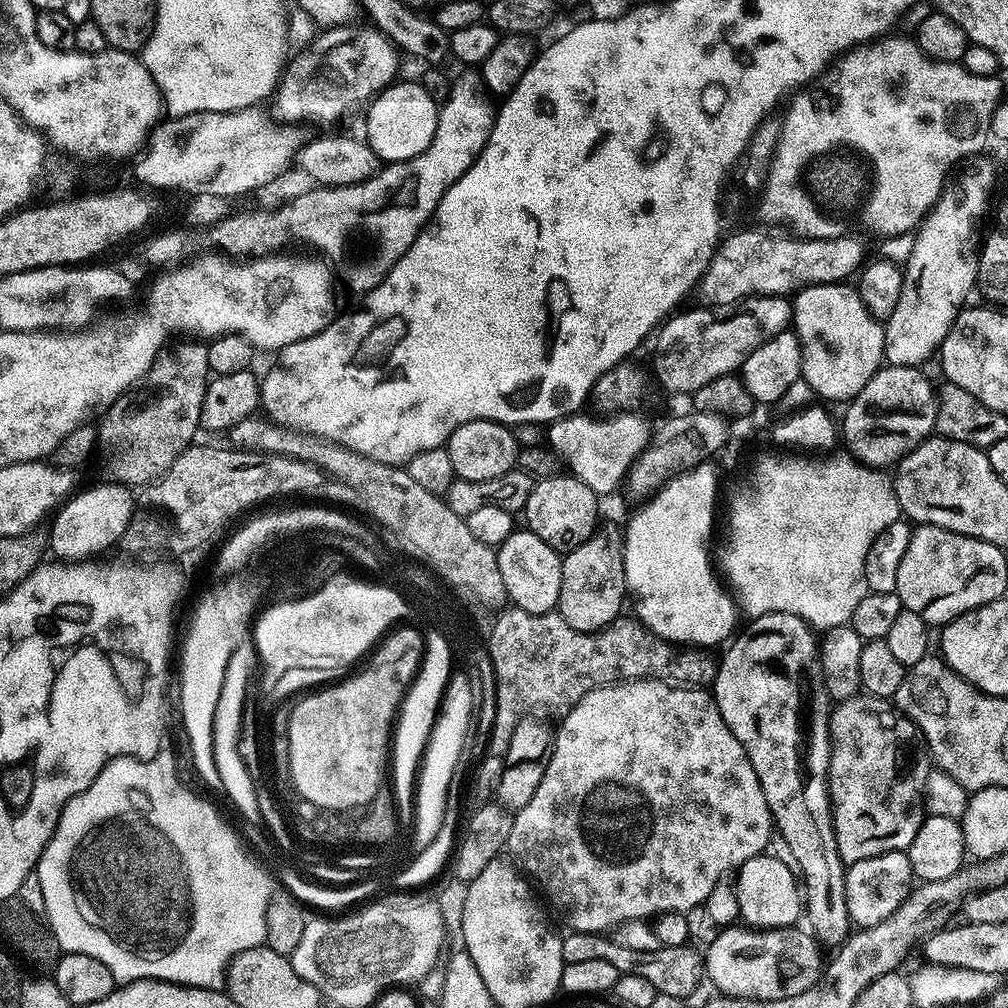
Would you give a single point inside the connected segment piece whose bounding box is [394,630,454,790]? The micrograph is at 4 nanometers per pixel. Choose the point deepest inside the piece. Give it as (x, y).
(419, 709)

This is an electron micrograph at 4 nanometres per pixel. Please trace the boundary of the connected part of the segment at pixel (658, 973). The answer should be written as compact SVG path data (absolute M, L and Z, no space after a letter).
M569 931L562 939L562 958L565 964L570 962L587 962L587 960L598 958L602 962L610 962L614 970L620 973L637 972L646 978L654 986L654 990L661 997L673 996L680 1000L688 996L700 984L700 979L705 979L704 957L701 949L685 946L683 948L662 948L653 952L639 952L638 950L626 950L618 946L607 935L595 932Z

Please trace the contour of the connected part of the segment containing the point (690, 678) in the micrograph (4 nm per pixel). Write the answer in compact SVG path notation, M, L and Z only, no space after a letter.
M512 606L500 612L486 633L486 647L496 675L497 692L497 714L489 734L487 751L492 754L507 752L514 726L521 716L529 710L536 710L539 704L563 709L577 704L587 692L601 688L603 684L618 684L625 680L667 680L680 686L711 686L716 683L718 660L711 656L711 651L697 646L679 648L675 643L656 636L639 619L624 619L616 619L601 632L579 632L569 626L556 610L546 614L530 614Z

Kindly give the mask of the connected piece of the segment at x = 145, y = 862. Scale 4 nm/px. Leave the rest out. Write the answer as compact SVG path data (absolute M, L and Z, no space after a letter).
M164 750L149 760L136 760L132 756L119 756L111 760L98 774L98 778L90 782L85 792L66 802L58 818L58 826L46 850L42 850L42 858L36 863L34 880L40 883L40 896L44 899L43 915L61 953L90 954L90 958L98 958L98 962L103 962L106 970L110 970L117 985L135 980L165 980L171 984L187 984L191 988L220 990L226 984L229 961L242 950L259 948L265 943L266 917L262 914L262 906L269 901L268 883L256 872L257 862L244 859L239 842L233 839L223 817L216 814L210 799L194 802L189 795L182 794L179 786L174 786L174 777L170 771L172 765L173 761L168 759L167 751Z

